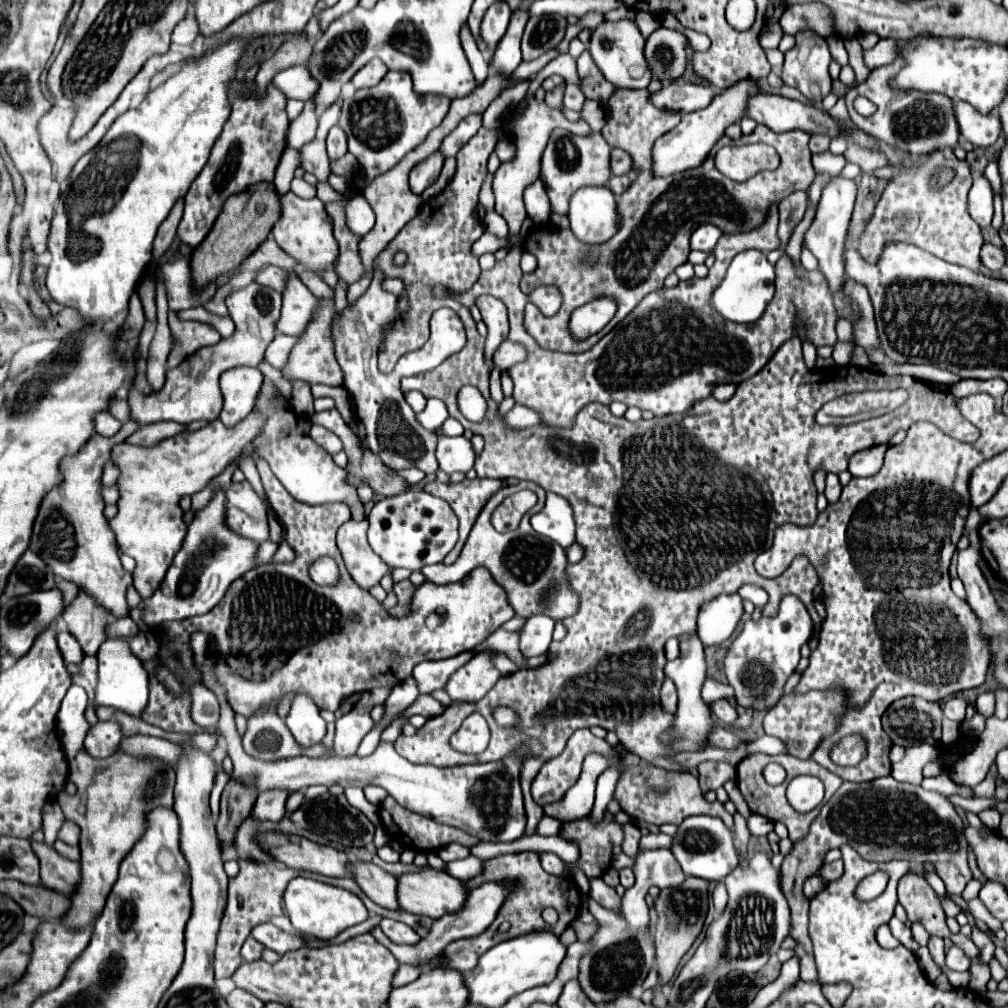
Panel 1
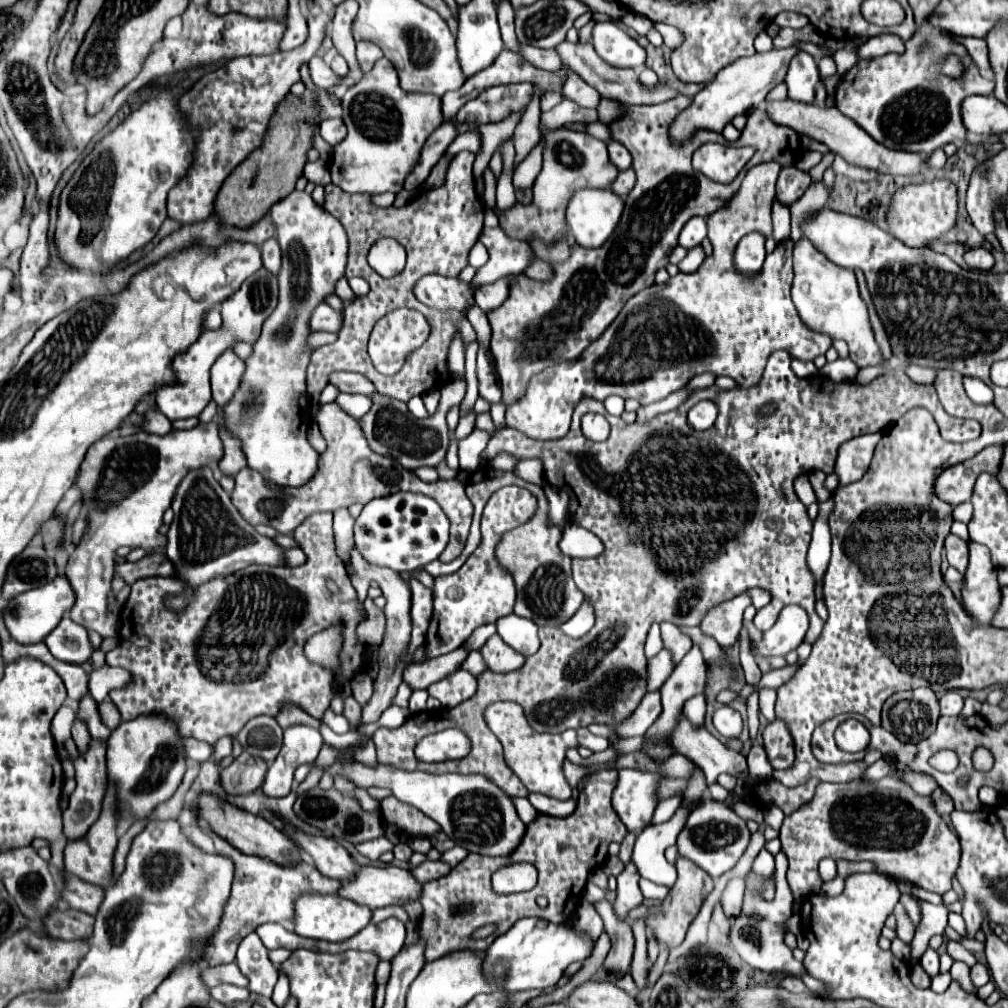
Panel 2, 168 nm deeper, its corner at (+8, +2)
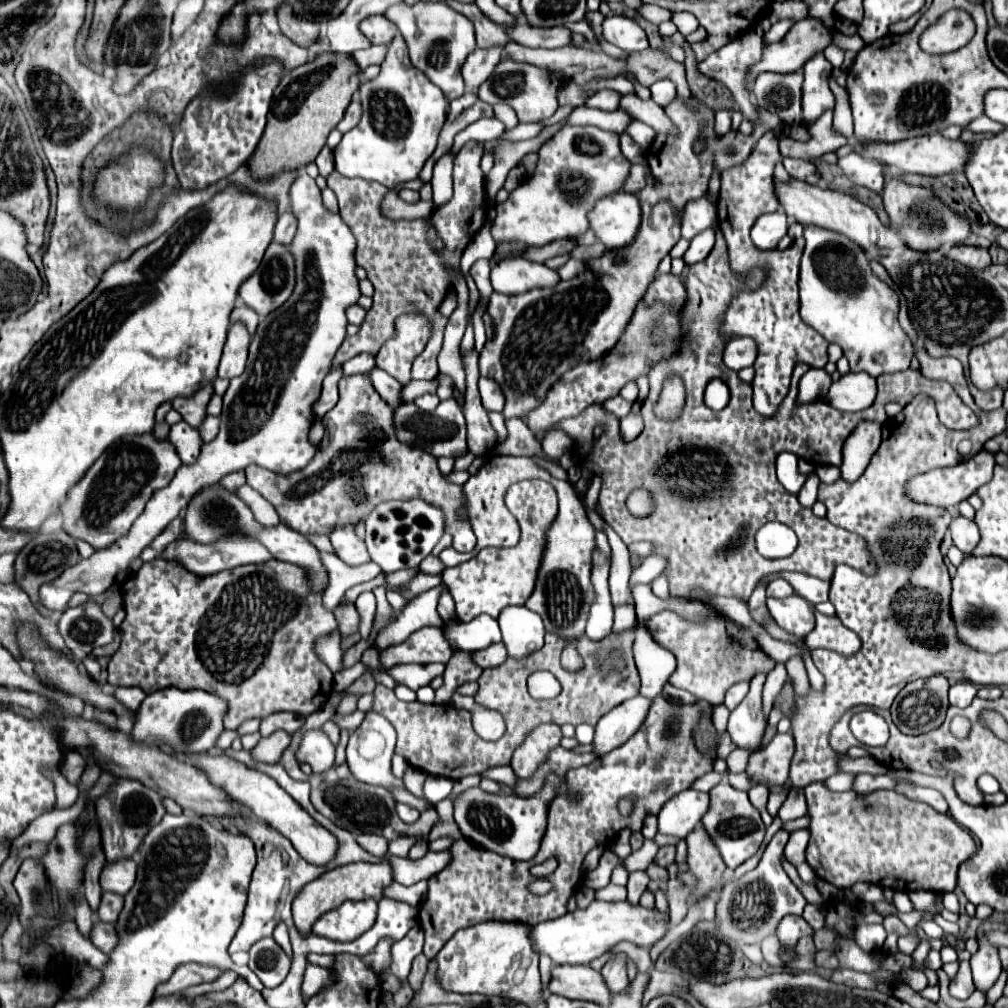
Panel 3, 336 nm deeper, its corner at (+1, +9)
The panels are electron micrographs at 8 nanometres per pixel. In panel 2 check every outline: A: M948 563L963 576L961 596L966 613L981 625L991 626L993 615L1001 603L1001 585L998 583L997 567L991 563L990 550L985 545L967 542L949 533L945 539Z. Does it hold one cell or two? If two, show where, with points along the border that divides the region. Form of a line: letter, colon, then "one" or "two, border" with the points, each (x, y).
A: two, border (969, 542), (968, 562), (963, 576)

